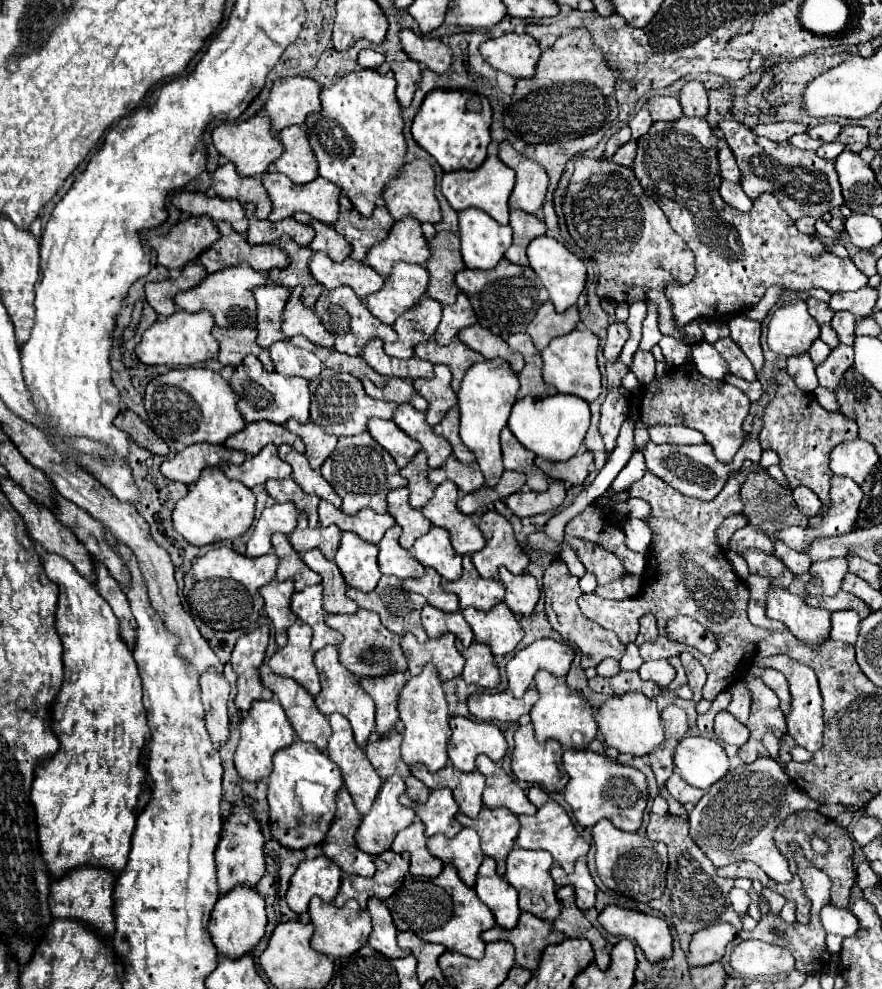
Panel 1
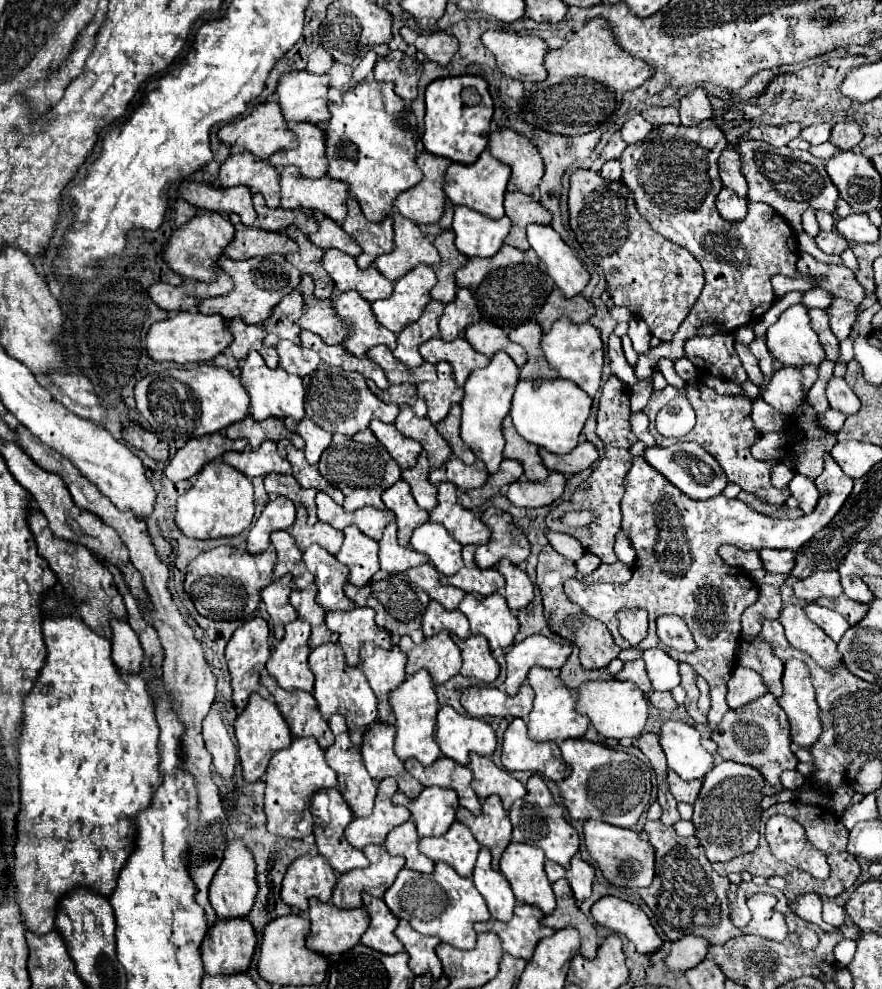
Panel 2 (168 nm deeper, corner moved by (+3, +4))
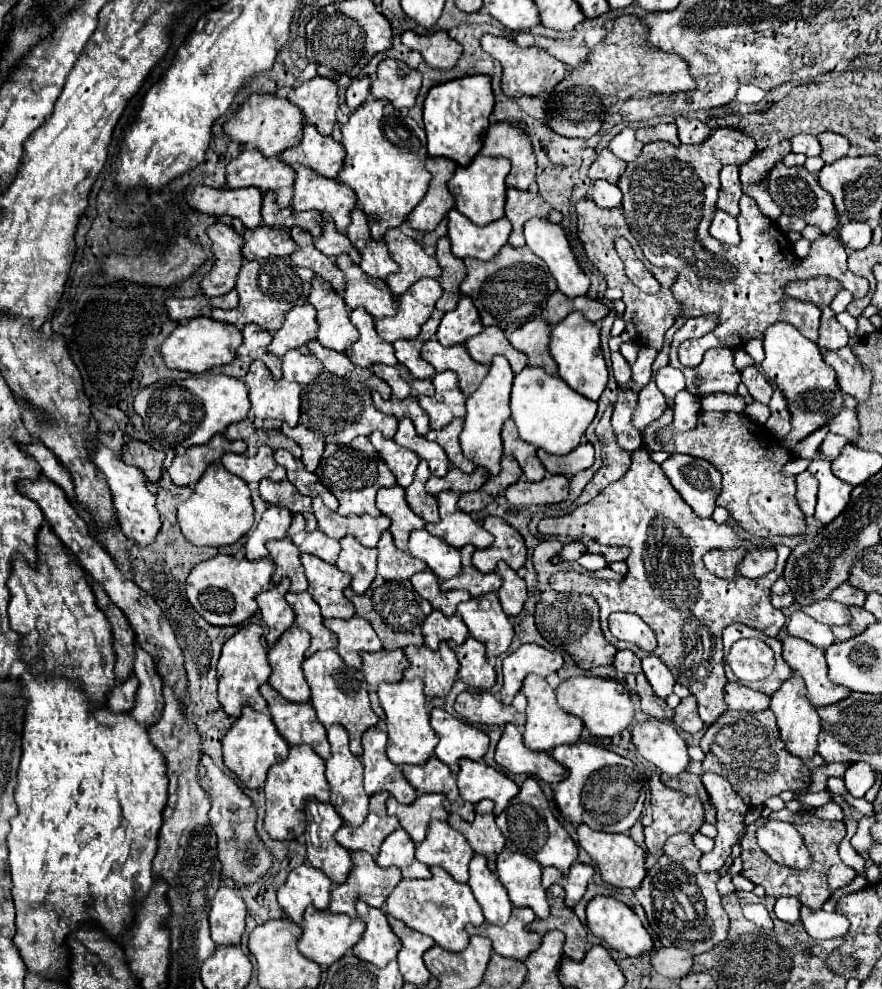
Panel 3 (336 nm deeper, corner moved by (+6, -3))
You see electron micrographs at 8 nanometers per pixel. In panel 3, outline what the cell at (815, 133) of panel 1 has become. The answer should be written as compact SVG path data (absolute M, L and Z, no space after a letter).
M796 135L790 139L794 153L804 153L806 157L814 157L822 153L822 147L814 135Z

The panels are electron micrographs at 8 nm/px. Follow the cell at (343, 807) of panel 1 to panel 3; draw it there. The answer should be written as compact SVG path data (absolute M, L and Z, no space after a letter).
M308 799L306 803L306 847L308 861L312 867L324 871L336 885L344 883L348 871L352 869L350 853L336 843L334 833L342 827L342 817L330 803L320 803L316 799Z

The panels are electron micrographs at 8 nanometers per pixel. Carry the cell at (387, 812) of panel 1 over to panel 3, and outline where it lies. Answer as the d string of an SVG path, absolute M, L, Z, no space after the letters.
M380 791L370 797L370 811L366 821L360 827L340 827L336 833L336 841L348 851L366 851L370 855L378 855L382 841L398 829L398 819L386 813L388 793Z

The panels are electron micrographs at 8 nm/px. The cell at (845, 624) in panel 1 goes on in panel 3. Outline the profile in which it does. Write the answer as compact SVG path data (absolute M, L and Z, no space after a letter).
M796 611L792 617L790 617L790 623L788 623L788 633L794 635L794 637L800 637L800 639L806 639L810 643L814 643L816 647L820 649L828 649L832 643L834 643L834 635L832 635L832 629L816 619L812 619L810 615L802 613L802 611Z

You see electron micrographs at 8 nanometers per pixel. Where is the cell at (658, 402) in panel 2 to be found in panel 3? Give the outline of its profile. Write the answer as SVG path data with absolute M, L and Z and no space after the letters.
M670 407L664 415L652 425L648 425L642 435L648 451L668 451L668 453L686 453L692 457L700 457L710 461L722 473L722 493L718 497L718 505L726 507L730 515L752 535L756 537L772 537L772 535L796 535L804 533L806 523L804 515L796 503L796 485L794 477L786 477L782 473L784 463L788 463L794 455L782 447L774 445L768 437L764 425L754 423L742 413L698 413L696 429L690 433L676 435L670 443L656 443L654 433L670 423Z

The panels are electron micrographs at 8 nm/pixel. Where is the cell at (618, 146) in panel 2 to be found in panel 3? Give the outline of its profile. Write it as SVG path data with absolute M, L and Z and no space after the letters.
M602 149L596 157L596 161L592 163L588 177L590 179L606 179L610 183L616 183L620 179L620 175L624 173L626 163L622 159L618 159L614 153L610 153L608 149Z

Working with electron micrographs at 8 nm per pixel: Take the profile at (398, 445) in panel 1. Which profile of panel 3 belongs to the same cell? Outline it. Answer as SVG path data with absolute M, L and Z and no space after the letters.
M374 431L370 435L370 441L376 447L376 451L380 453L380 457L386 461L390 471L394 473L398 485L408 487L414 479L414 471L416 471L418 461L420 461L418 455L406 447L400 447L394 439L382 437L380 431Z

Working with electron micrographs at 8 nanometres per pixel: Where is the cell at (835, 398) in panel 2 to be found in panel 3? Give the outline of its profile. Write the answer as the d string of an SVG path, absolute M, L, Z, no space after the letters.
M842 405L840 411L830 419L828 427L830 427L832 433L840 433L840 435L844 435L848 441L854 441L854 439L858 437L858 427L860 427L860 423L858 423L856 413L854 413L852 409L848 409L846 405Z

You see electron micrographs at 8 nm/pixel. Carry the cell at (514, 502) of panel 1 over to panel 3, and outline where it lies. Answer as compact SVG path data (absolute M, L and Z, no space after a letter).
M546 475L538 483L518 481L506 489L506 499L512 505L550 505L568 497L568 479L562 475Z

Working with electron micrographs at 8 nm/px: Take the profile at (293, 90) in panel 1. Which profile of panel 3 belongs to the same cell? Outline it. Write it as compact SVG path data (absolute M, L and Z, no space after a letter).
M314 77L300 87L292 87L286 99L302 109L304 123L314 125L322 135L332 133L338 109L338 89L334 81Z

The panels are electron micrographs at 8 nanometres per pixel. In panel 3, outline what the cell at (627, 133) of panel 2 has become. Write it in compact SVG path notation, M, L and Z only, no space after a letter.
M624 129L624 131L620 131L620 133L610 141L610 145L608 145L608 149L610 149L616 157L620 157L620 159L624 159L624 161L634 161L634 159L640 155L642 147L644 147L644 145L638 143L634 129Z

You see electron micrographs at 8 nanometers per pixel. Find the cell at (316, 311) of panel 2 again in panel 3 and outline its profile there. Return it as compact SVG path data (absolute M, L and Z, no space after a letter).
M322 277L312 279L312 289L308 301L316 309L318 319L318 335L316 341L334 351L346 351L356 339L358 329L348 319L348 307L342 297L330 291L330 285Z

